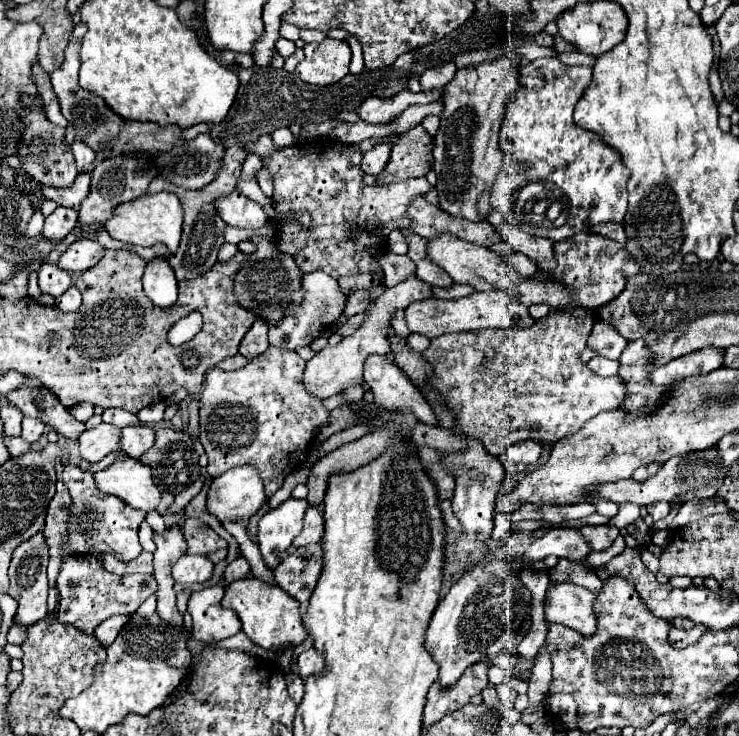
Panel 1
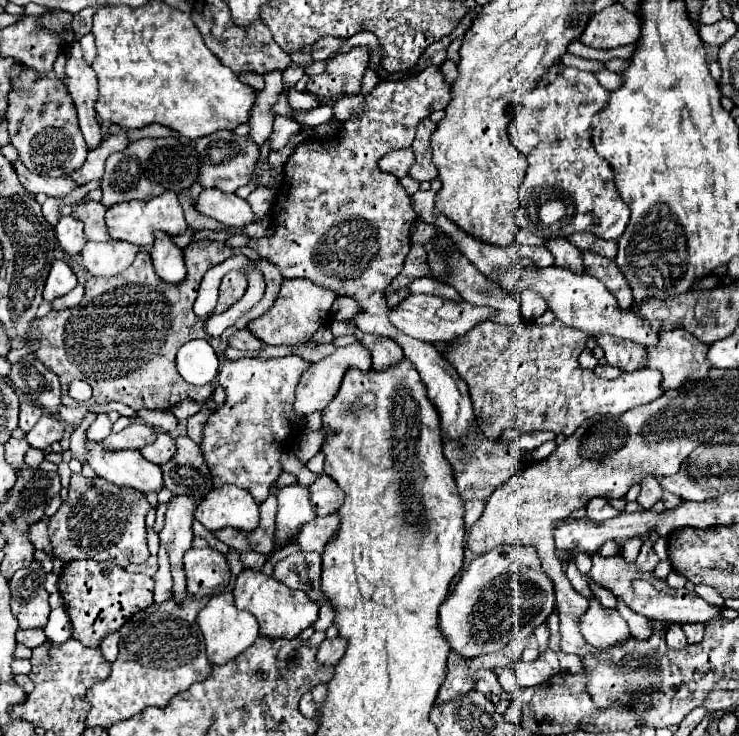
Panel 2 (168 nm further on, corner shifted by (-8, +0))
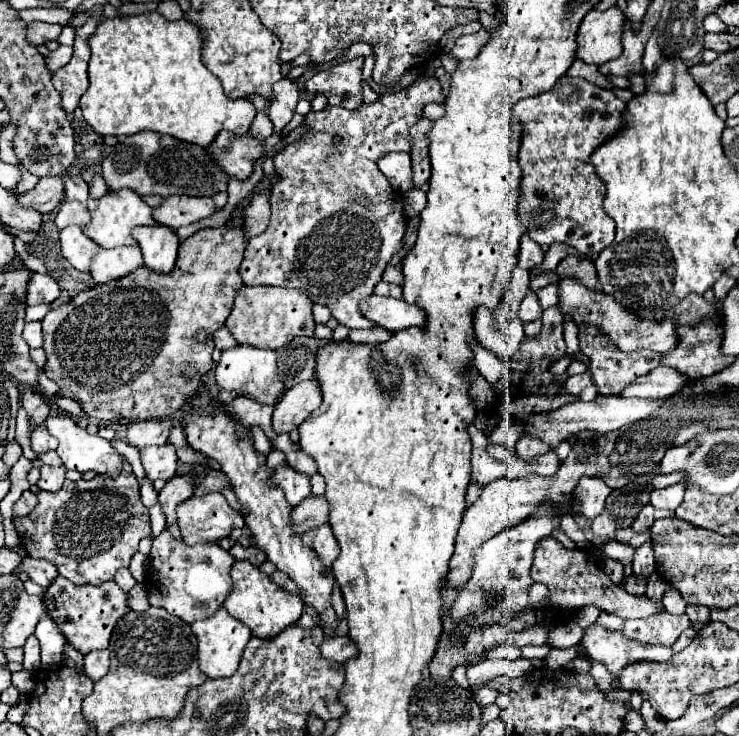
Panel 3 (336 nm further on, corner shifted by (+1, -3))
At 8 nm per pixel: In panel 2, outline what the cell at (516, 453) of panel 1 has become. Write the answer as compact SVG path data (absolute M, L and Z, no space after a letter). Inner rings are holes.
M538 433L538 435L522 435L522 437L518 439L518 443L520 443L522 449L536 449L536 447L540 447L542 443L554 441L554 439L556 439L554 433Z

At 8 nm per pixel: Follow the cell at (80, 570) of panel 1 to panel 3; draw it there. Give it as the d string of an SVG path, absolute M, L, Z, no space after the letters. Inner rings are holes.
M57 576L57 580L47 588L43 602L47 606L47 614L53 618L53 622L59 626L63 636L71 646L77 646L81 654L87 654L89 650L101 650L109 646L109 636L113 632L113 626L121 616L129 612L127 608L127 592L123 592L115 582L103 582L99 586L83 584L77 586L69 582L67 578Z

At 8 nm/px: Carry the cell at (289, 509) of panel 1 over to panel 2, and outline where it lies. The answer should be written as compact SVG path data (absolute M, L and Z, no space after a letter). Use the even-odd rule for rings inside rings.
M300 485L284 487L278 493L278 513L276 513L276 547L284 547L294 541L300 529L314 519L314 511L308 499L308 489Z

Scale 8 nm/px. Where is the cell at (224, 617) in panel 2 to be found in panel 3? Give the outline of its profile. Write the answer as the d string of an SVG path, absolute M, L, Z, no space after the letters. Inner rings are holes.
M219 608L217 614L213 614L211 618L191 624L191 630L199 642L197 658L199 658L199 670L203 674L207 674L209 678L225 678L225 676L231 676L239 668L243 648L251 638L251 630L243 622L229 616L225 608Z

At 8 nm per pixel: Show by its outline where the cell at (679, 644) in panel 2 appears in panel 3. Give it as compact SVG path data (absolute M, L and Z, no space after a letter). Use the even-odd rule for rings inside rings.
M593 624L585 630L583 644L587 658L599 664L605 664L613 678L619 678L621 670L635 662L667 662L671 658L671 648L667 646L649 646L637 640L629 640L621 632L609 632L599 624Z

